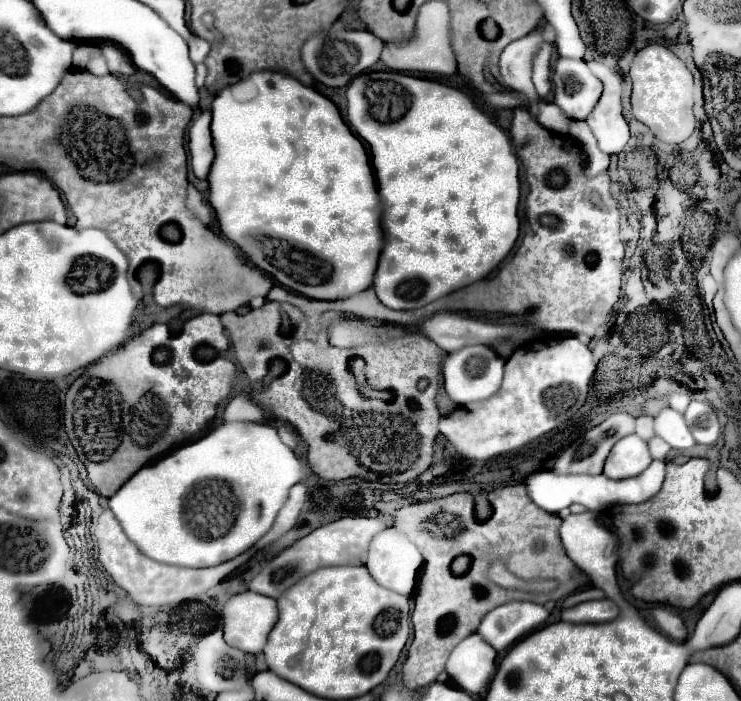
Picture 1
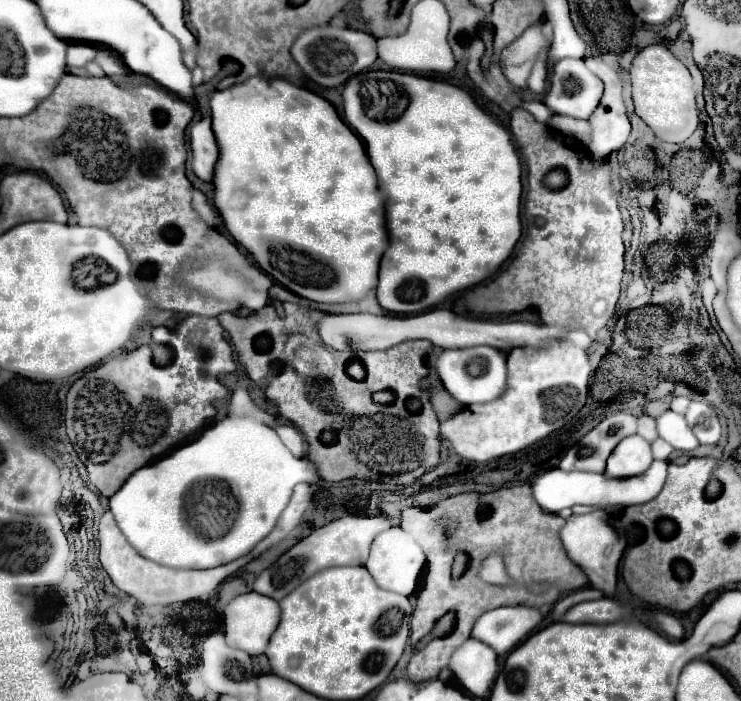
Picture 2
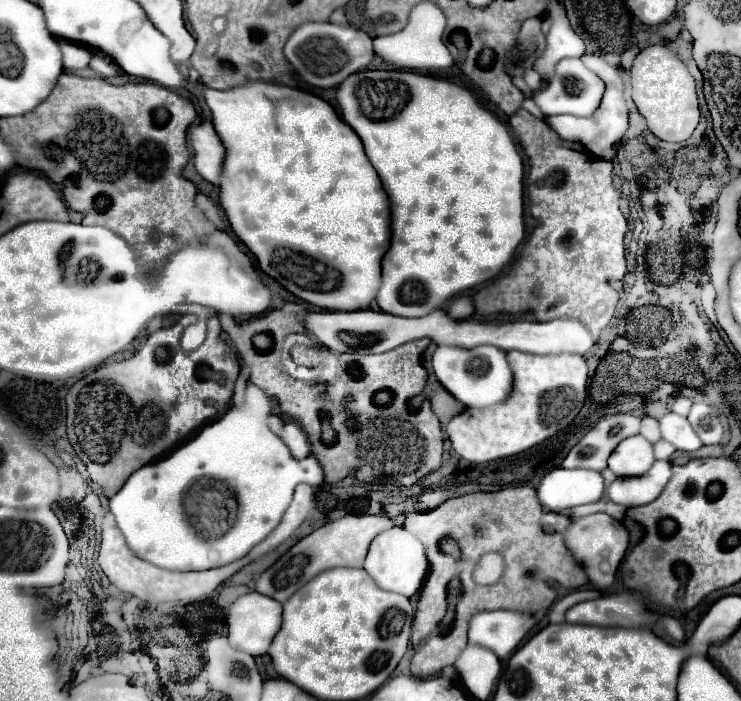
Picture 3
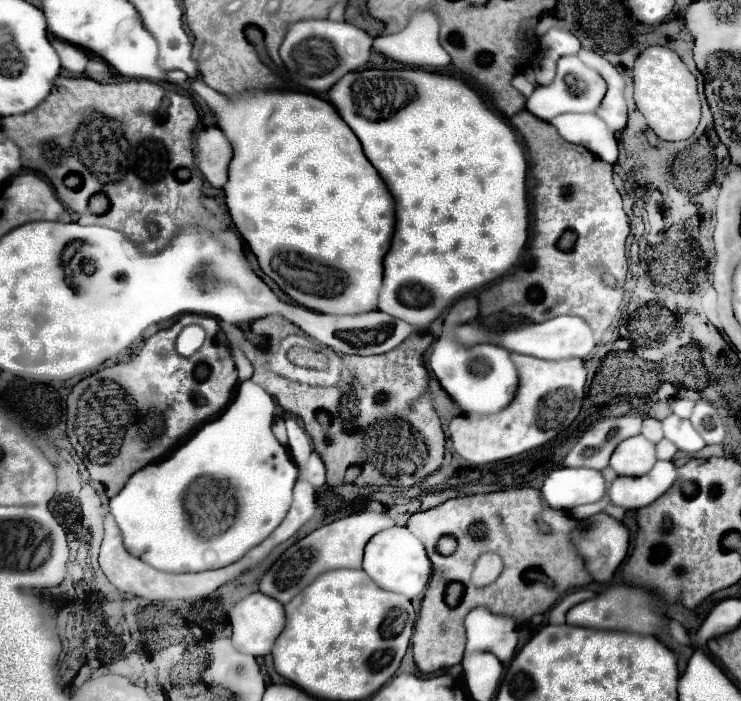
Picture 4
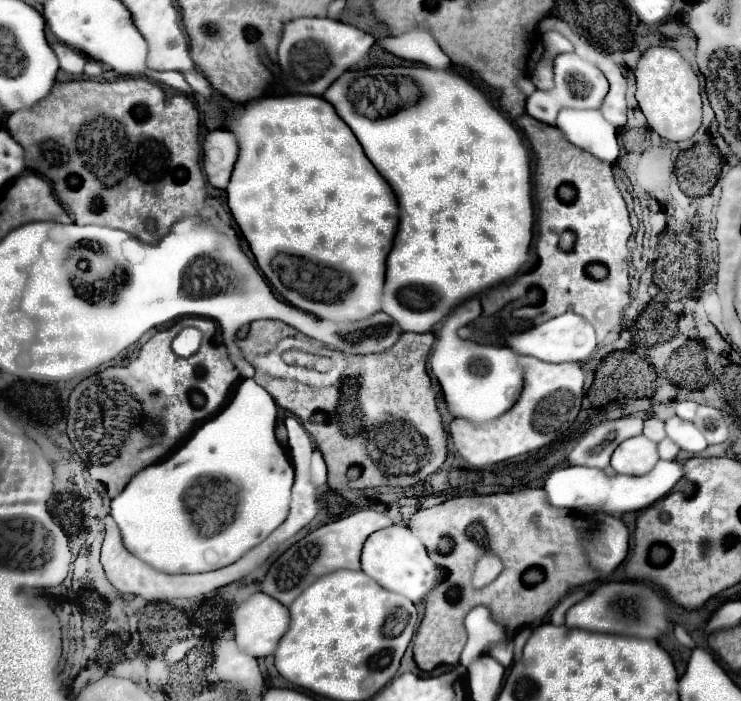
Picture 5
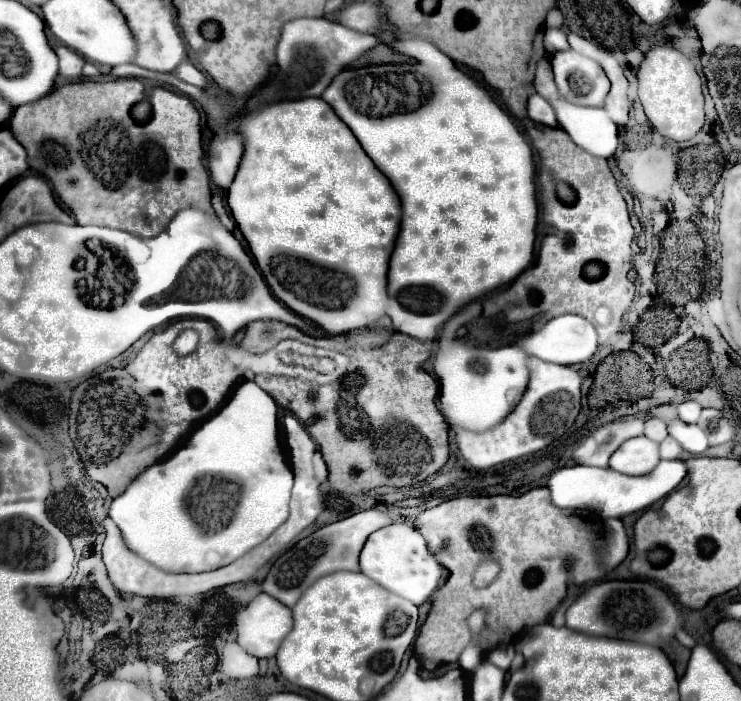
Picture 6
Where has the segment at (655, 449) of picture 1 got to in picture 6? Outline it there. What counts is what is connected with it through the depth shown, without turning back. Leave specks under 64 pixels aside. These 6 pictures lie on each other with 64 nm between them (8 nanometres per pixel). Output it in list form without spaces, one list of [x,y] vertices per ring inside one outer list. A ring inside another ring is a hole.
[[[670,436],[660,444],[660,458],[662,460],[676,460],[676,458],[680,458],[680,454],[682,454],[680,444],[676,444],[676,440],[672,440]]]

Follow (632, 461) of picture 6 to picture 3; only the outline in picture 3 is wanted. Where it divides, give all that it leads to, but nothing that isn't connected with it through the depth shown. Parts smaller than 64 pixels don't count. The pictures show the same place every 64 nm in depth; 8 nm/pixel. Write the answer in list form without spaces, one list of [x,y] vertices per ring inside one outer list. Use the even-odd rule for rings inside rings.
[[[632,436],[628,440],[622,440],[616,446],[616,452],[608,458],[608,468],[616,476],[640,476],[650,470],[654,464],[654,452],[652,444],[644,440],[644,436]]]

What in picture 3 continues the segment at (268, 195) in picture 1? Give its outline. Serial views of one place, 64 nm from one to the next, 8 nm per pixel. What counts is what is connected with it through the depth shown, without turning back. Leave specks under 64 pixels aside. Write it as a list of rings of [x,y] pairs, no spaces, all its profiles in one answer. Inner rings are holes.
[[[256,80],[256,82],[246,82],[242,86],[222,90],[222,92],[206,88],[204,98],[212,110],[214,130],[218,132],[218,136],[226,148],[226,158],[224,158],[222,176],[220,176],[220,204],[226,212],[230,228],[248,246],[248,250],[258,258],[262,272],[268,274],[270,278],[274,278],[278,284],[282,284],[296,298],[300,298],[312,306],[318,306],[322,310],[342,310],[342,312],[346,310],[348,312],[348,310],[362,310],[364,306],[370,306],[374,302],[378,286],[380,286],[380,260],[390,244],[390,228],[388,228],[390,208],[388,208],[388,196],[382,190],[380,178],[376,176],[376,170],[372,168],[370,160],[366,158],[362,142],[356,136],[356,132],[338,118],[338,114],[326,100],[322,100],[310,92],[290,88],[284,84],[276,84],[276,82]]]

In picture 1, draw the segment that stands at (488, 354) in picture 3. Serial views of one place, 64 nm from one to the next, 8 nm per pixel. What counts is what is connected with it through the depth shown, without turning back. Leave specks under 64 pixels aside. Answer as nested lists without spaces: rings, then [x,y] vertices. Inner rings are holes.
[[[468,346],[444,358],[442,374],[444,374],[444,390],[456,404],[486,400],[488,396],[494,396],[502,384],[504,360],[488,346]]]

